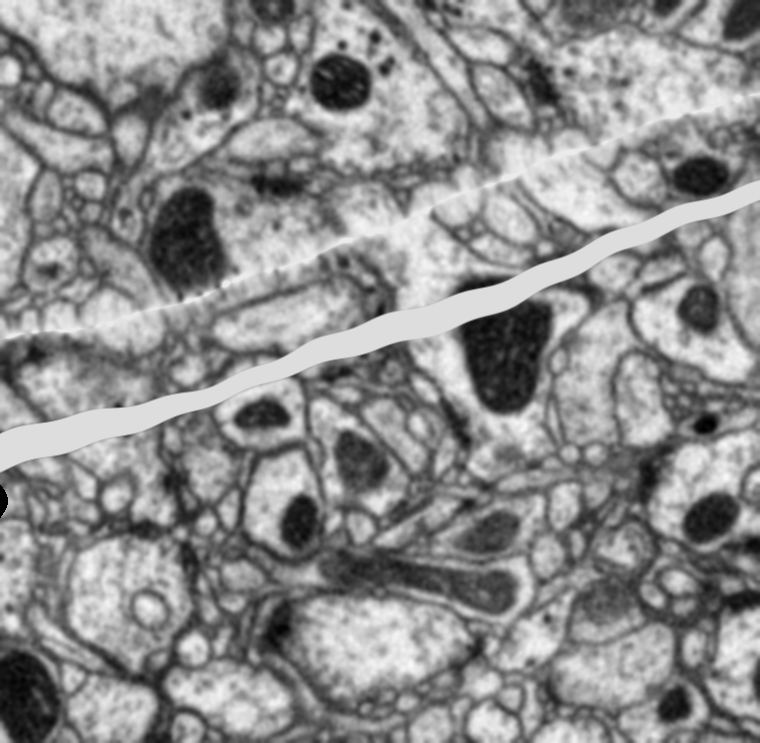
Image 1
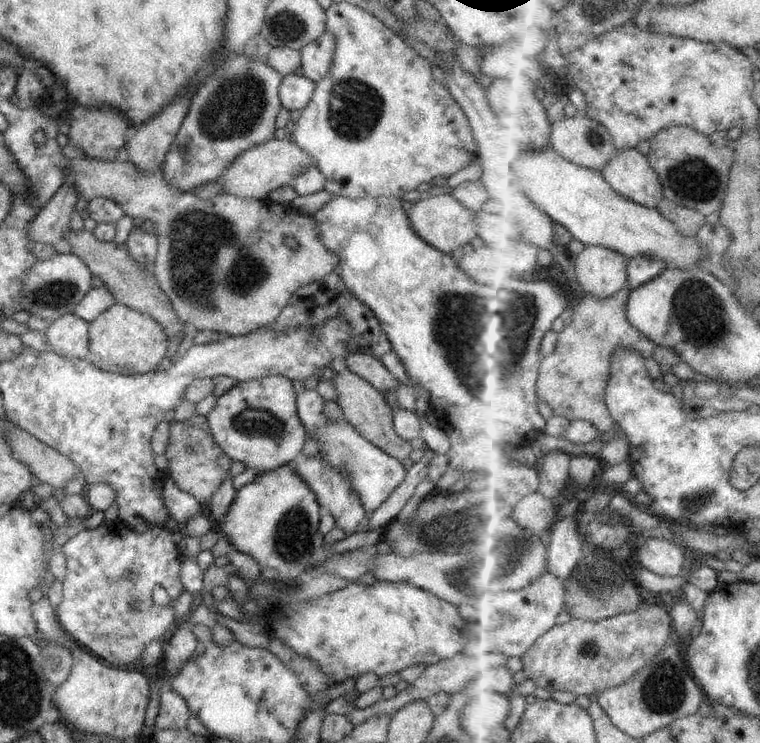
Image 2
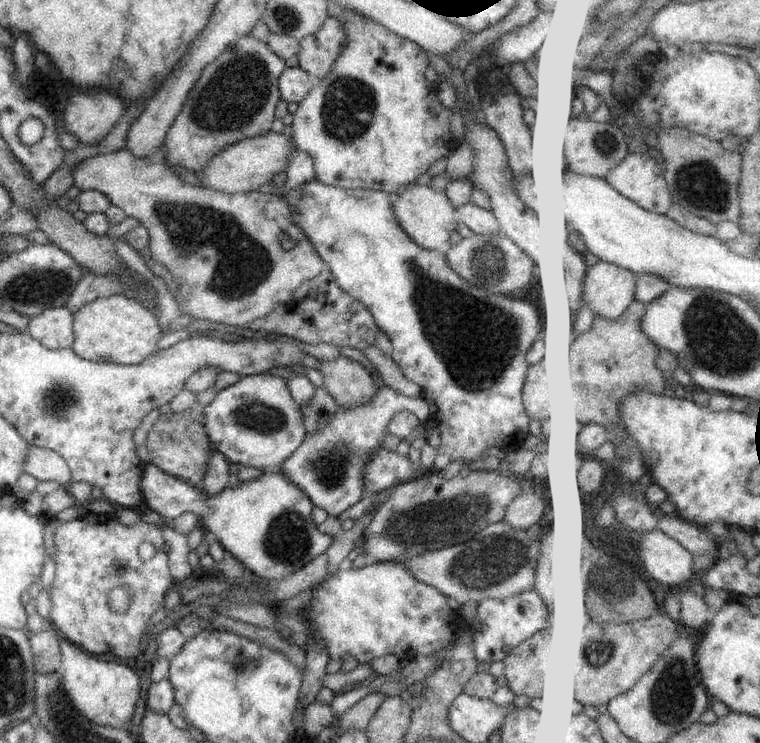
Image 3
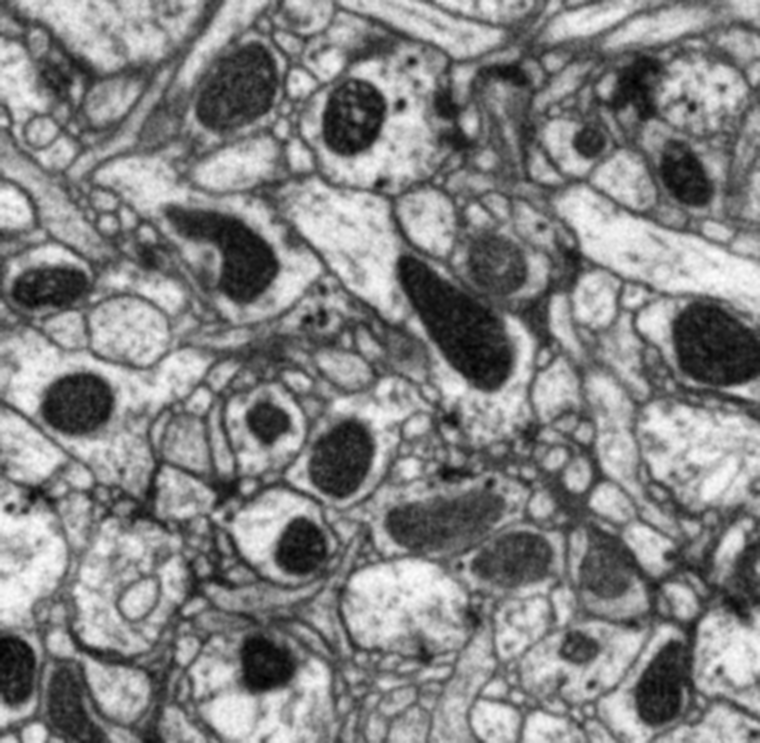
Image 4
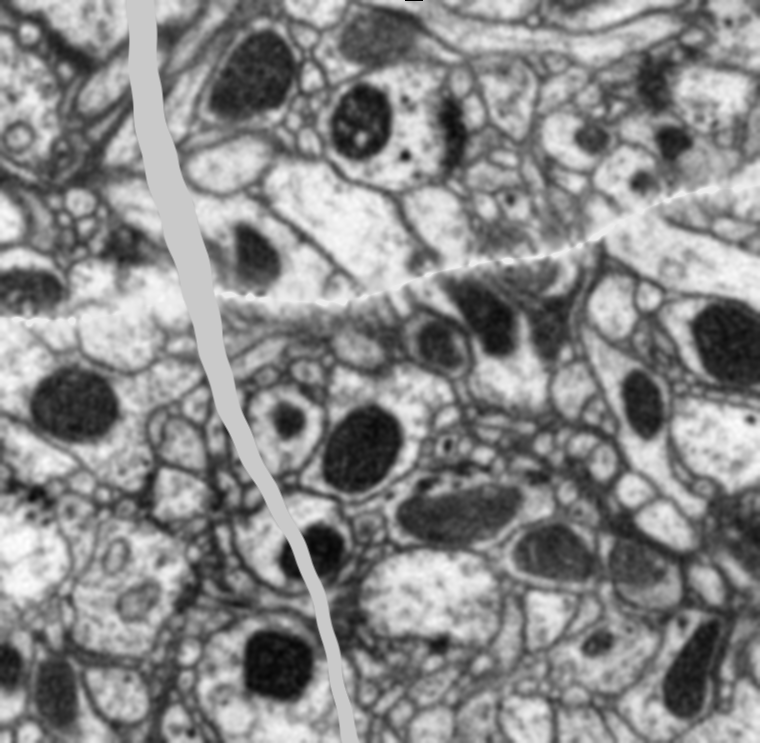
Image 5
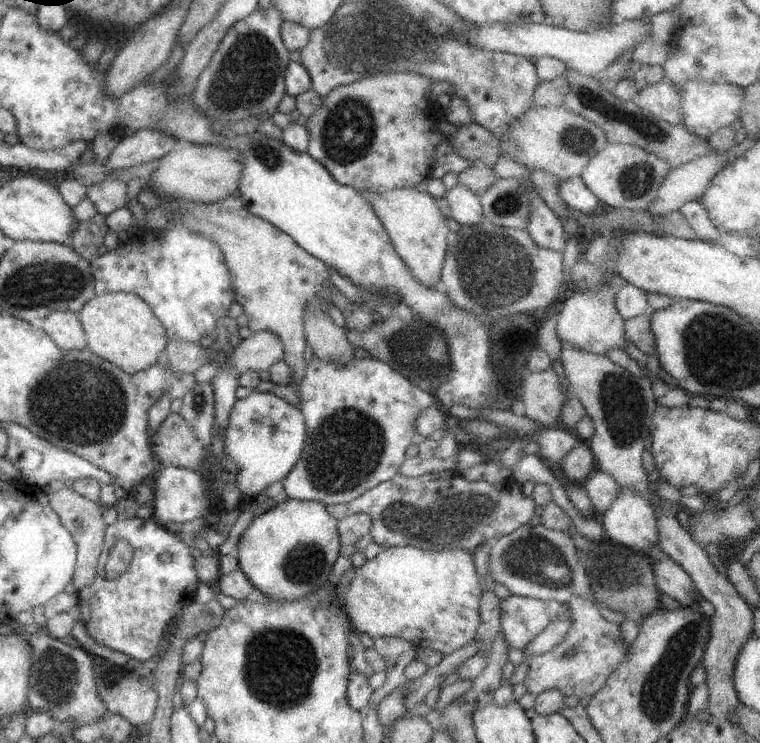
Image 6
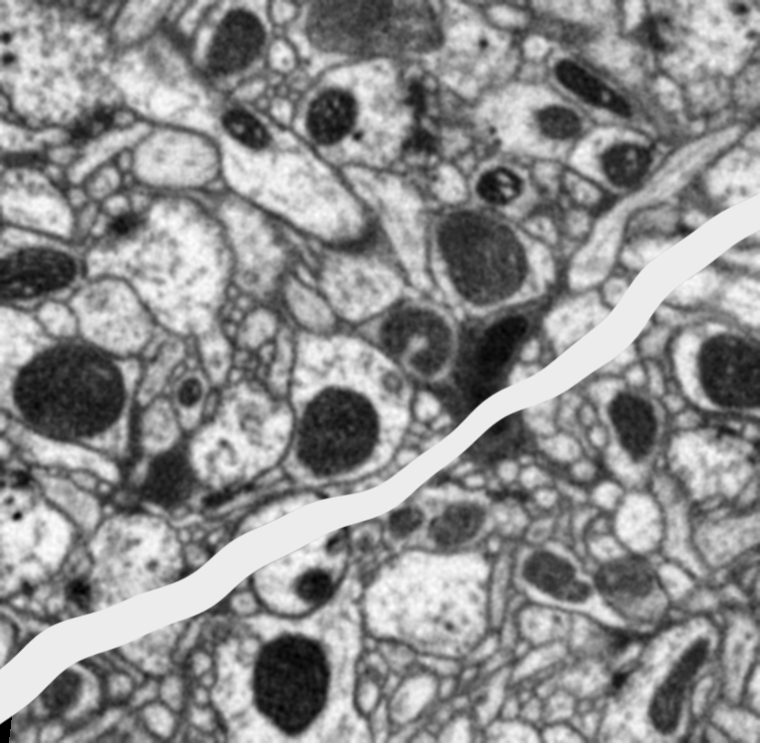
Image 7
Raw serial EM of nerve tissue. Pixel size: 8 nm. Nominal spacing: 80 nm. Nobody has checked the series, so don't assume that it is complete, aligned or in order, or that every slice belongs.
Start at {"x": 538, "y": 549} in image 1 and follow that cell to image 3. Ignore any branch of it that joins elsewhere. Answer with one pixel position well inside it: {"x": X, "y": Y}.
{"x": 527, "y": 508}

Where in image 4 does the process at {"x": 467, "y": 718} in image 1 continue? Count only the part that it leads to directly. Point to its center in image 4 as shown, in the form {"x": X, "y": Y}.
{"x": 496, "y": 723}

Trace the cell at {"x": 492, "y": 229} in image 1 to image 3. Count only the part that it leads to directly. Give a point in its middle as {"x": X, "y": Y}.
{"x": 479, "y": 221}

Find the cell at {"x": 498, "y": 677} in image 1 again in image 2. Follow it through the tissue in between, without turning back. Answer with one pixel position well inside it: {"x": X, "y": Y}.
{"x": 449, "y": 675}

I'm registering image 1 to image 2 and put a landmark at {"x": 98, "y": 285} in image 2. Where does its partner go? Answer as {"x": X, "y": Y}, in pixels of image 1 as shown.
{"x": 87, "y": 265}

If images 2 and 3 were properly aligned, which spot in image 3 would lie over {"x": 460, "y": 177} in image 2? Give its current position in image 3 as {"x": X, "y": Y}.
{"x": 449, "y": 169}

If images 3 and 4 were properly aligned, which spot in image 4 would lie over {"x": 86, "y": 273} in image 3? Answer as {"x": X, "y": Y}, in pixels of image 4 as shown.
{"x": 99, "y": 274}

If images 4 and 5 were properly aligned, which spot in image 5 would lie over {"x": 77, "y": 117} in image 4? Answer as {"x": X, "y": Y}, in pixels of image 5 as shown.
{"x": 58, "y": 122}

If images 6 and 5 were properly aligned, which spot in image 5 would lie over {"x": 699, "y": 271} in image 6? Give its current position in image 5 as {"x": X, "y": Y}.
{"x": 710, "y": 269}

